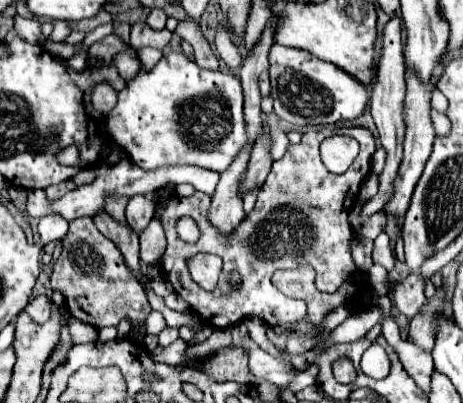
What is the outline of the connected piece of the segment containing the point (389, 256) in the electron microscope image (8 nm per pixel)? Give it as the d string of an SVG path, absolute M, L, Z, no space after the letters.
M381 233L377 239L375 239L375 249L373 249L373 261L383 265L387 271L391 271L395 267L395 257L393 257L393 251L389 247L389 237L387 233Z

